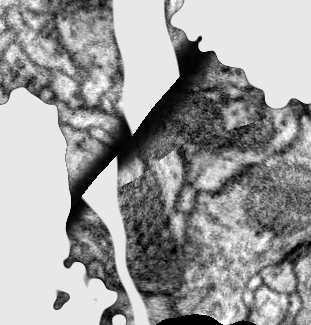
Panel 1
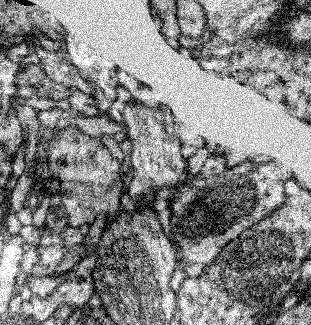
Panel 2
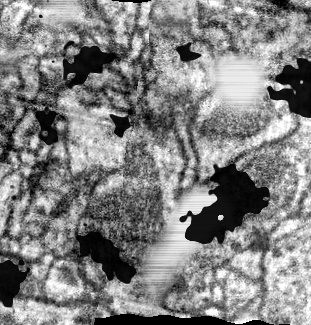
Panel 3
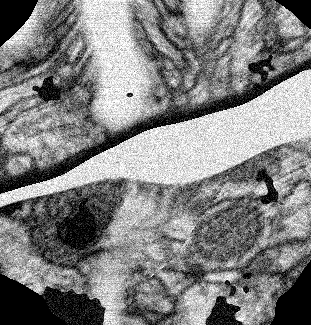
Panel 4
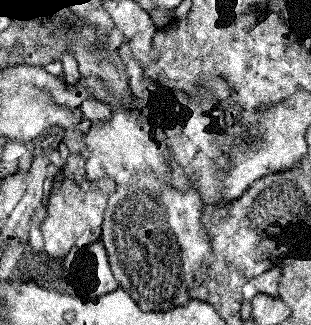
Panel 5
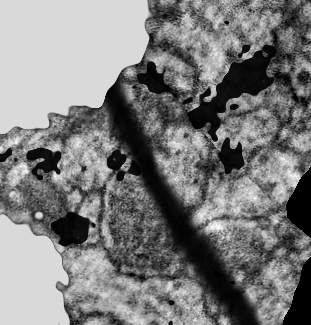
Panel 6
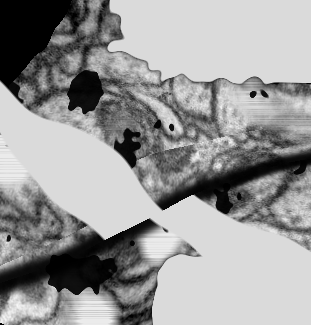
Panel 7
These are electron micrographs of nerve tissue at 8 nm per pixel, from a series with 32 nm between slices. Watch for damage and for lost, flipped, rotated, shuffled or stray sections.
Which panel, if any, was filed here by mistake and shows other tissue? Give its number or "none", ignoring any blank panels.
7

